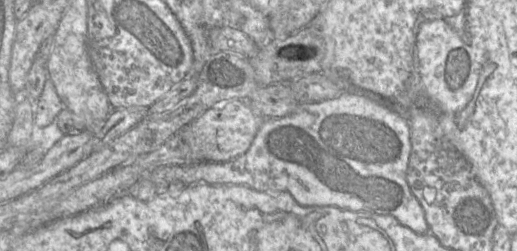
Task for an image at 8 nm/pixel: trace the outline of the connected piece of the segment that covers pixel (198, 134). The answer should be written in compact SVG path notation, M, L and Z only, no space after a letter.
M227 100L223 102L224 103L219 107L215 107L207 110L197 119L193 120L191 123L189 123L187 126L185 126L184 128L182 128L180 131L177 132L177 133L181 133L183 140L189 145L192 153L200 162L229 162L232 159L235 159L236 157L242 155L250 147L257 131L259 130L261 124L265 119L259 116L245 100Z

